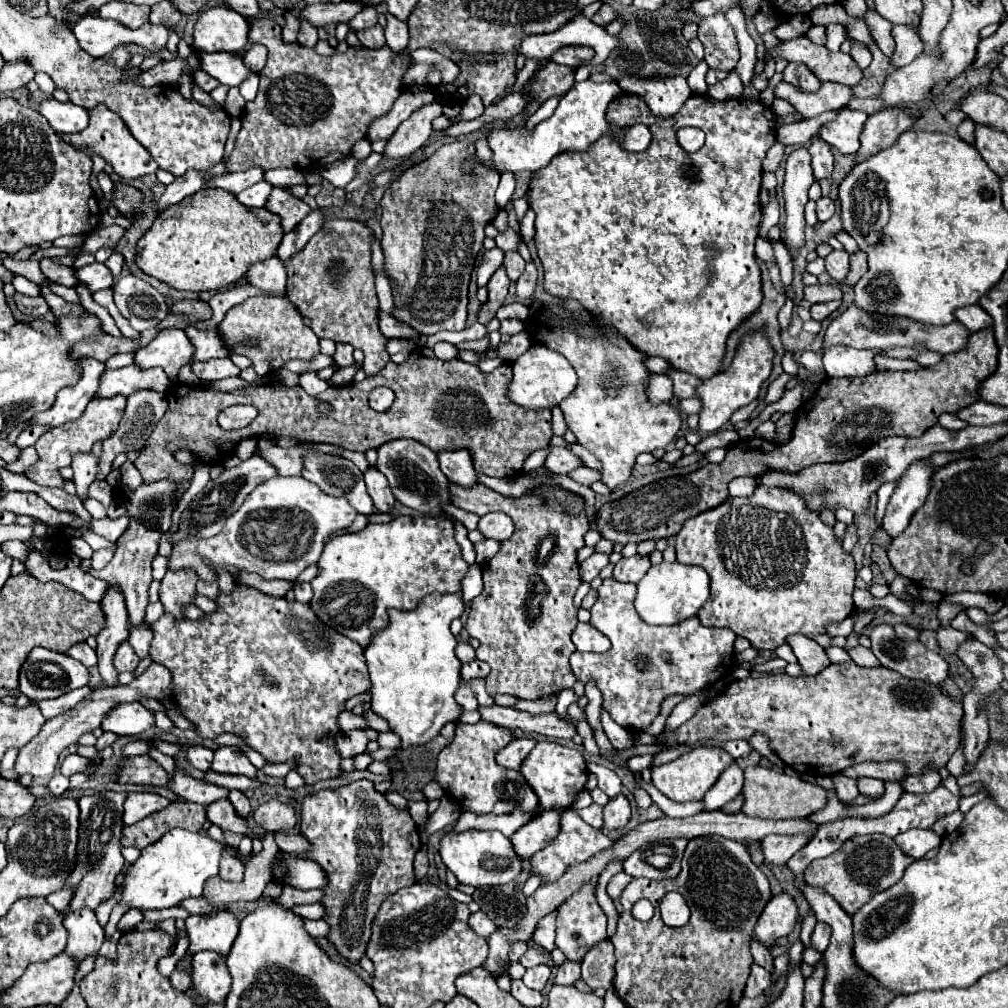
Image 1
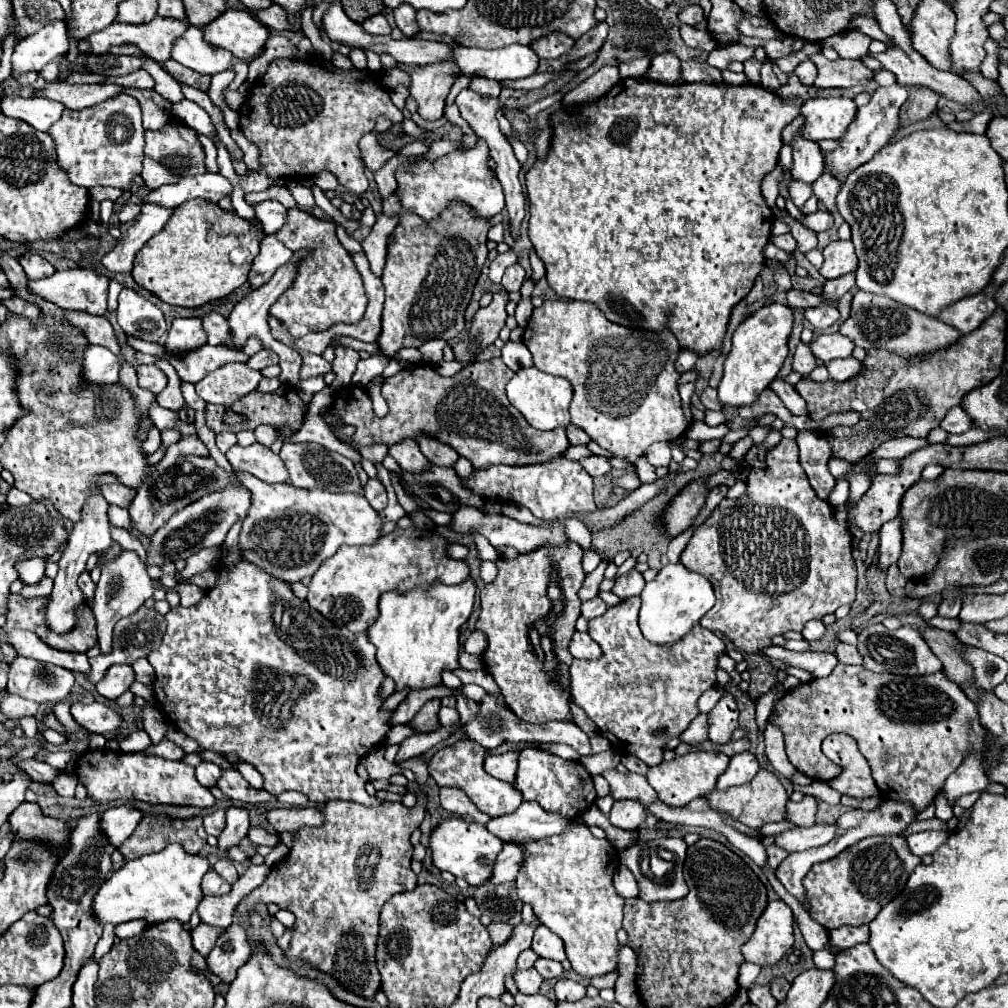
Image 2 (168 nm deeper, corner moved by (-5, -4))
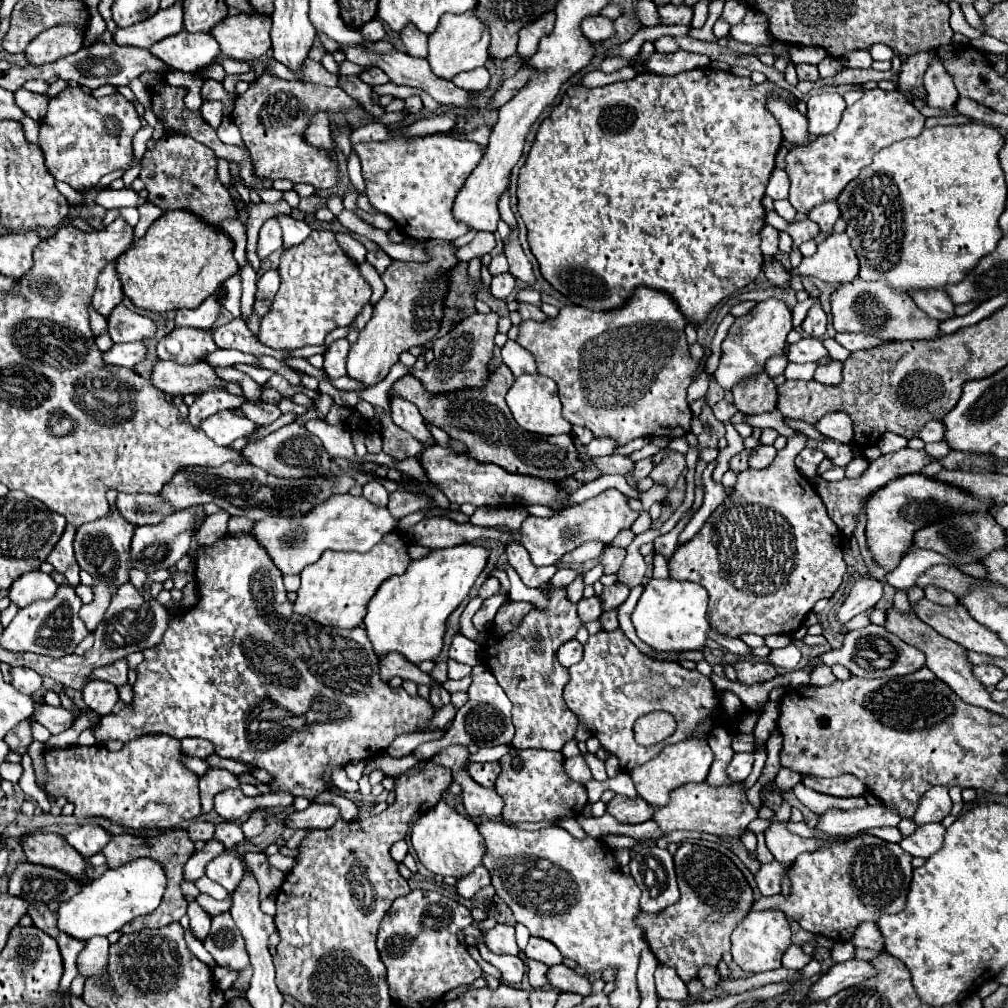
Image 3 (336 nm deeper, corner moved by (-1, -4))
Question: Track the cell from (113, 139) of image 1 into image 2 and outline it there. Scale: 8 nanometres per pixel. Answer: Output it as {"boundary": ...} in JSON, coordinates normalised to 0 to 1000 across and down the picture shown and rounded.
{"boundary":[[[115,94],[95,106],[81,110],[67,110],[48,130],[56,142],[58,162],[67,172],[69,180],[91,188],[95,184],[109,184],[127,188],[133,176],[141,170],[143,160],[143,126],[139,102],[129,94]]]}

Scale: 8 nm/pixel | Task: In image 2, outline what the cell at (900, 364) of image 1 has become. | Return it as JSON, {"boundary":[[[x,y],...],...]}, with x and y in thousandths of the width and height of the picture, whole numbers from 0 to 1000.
{"boundary":[[[846,354],[838,356],[826,356],[818,360],[818,363],[823,371],[823,377],[829,379],[837,379],[843,375],[856,369],[855,358],[852,358]]]}

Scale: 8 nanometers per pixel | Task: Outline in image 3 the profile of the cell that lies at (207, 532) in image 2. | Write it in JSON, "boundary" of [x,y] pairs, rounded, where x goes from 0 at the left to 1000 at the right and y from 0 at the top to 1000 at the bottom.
{"boundary":[[[198,501],[175,507],[173,511],[169,511],[167,515],[163,515],[163,519],[159,519],[159,521],[135,523],[131,539],[129,539],[131,563],[149,568],[149,566],[157,566],[157,564],[169,564],[171,561],[175,561],[175,557],[179,553],[183,553],[185,547],[187,547],[187,543],[188,543],[188,535],[192,531],[192,513],[194,511],[204,513],[202,505]]]}

